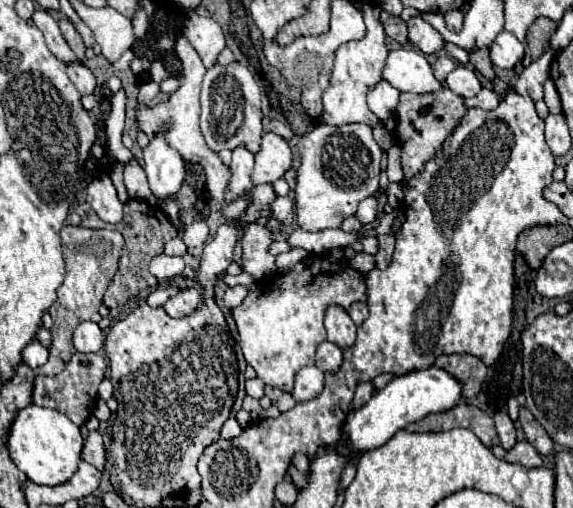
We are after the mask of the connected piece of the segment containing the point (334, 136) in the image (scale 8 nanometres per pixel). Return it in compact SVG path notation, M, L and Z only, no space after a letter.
M319 124L299 138L301 166L297 170L295 210L297 224L307 232L339 228L339 224L357 212L361 200L379 188L381 148L373 140L367 124L345 124L339 128Z

